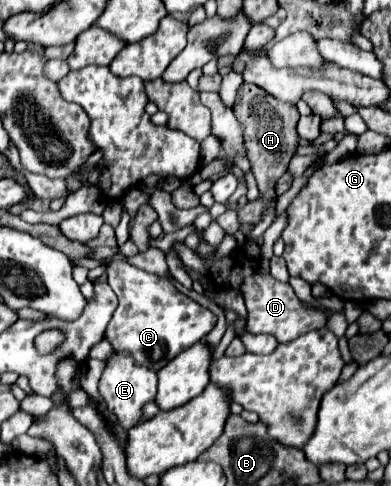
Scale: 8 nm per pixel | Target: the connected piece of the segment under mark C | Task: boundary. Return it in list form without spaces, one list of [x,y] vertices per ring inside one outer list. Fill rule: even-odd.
[[[114,260],[108,264],[108,284],[116,292],[120,304],[106,328],[106,338],[116,352],[128,352],[138,366],[150,370],[164,368],[174,356],[200,342],[216,324],[216,316],[176,290],[168,280]]]

